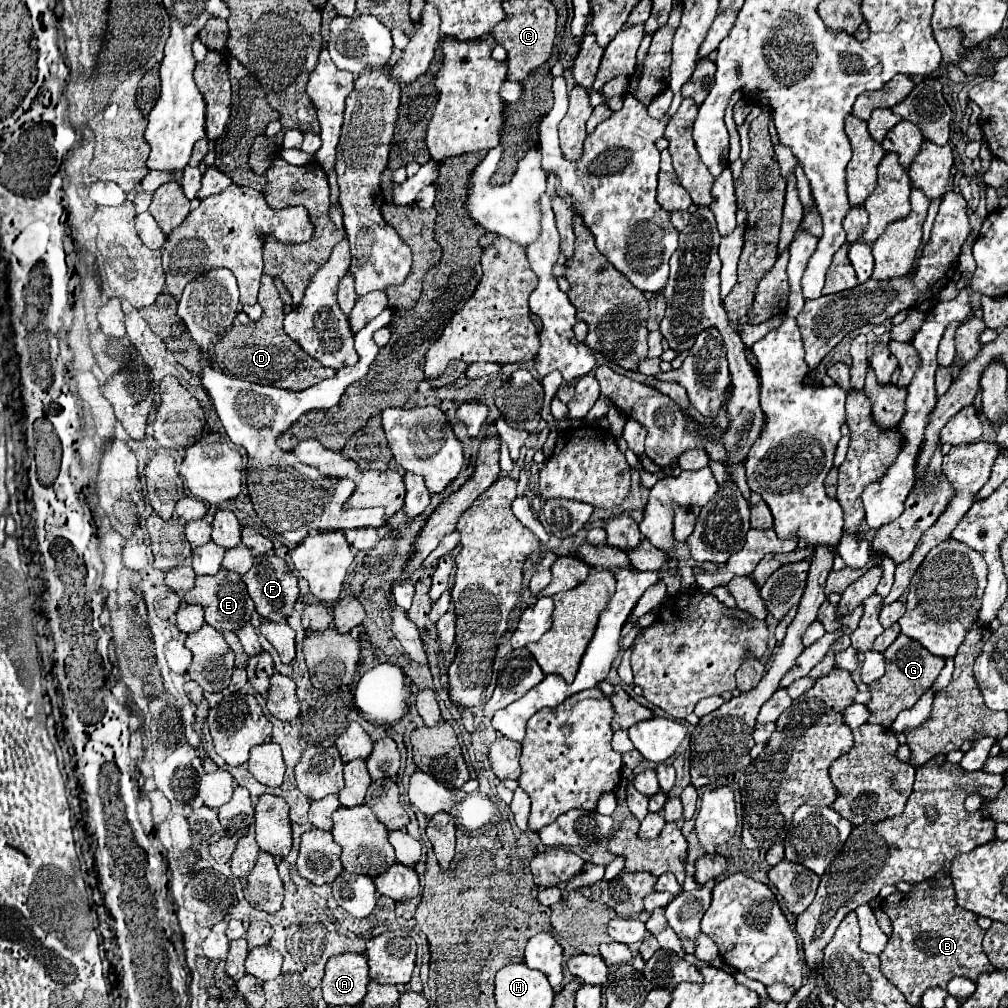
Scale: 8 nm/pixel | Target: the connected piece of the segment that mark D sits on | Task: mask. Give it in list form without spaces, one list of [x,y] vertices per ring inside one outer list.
[[[266,275],[262,277],[258,303],[264,309],[264,313],[258,321],[254,321],[250,325],[234,325],[214,345],[214,363],[222,373],[238,377],[238,379],[248,379],[252,383],[274,385],[274,387],[284,387],[284,389],[294,389],[294,391],[310,387],[312,383],[320,383],[336,373],[334,369],[324,367],[318,359],[310,357],[296,341],[292,341],[284,333],[284,329],[282,329],[284,303],[278,297],[278,289],[276,289],[272,277],[266,277]]]

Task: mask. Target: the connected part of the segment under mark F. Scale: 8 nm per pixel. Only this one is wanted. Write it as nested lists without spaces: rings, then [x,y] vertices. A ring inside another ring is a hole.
[[[268,553],[268,555],[260,555],[260,557],[254,557],[254,565],[248,573],[242,575],[244,583],[246,583],[246,589],[256,605],[256,611],[268,619],[268,621],[284,621],[292,609],[294,609],[294,603],[298,599],[298,581],[294,577],[294,573],[288,569],[286,561],[274,553]]]

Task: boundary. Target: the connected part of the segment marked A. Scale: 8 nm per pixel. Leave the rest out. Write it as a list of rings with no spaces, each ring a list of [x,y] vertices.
[[[342,953],[326,963],[322,977],[322,995],[328,1005],[358,1005],[366,995],[368,985],[366,955]]]

